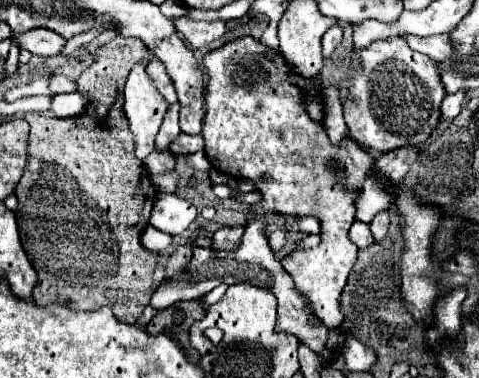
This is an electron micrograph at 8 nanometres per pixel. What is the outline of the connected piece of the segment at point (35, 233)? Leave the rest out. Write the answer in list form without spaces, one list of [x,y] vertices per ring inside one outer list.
[[[116,36],[108,44],[100,46],[94,64],[84,70],[76,80],[78,92],[90,100],[90,108],[102,106],[102,116],[84,114],[78,118],[48,118],[38,112],[30,112],[24,120],[30,124],[30,168],[18,182],[16,198],[16,222],[22,246],[38,272],[40,284],[34,288],[36,306],[64,304],[72,310],[94,312],[102,306],[110,306],[114,316],[124,324],[136,324],[144,306],[150,304],[154,294],[152,276],[158,266],[154,254],[154,268],[150,264],[150,252],[142,246],[142,230],[150,222],[156,190],[150,182],[150,174],[142,162],[134,156],[134,134],[130,132],[124,116],[122,88],[136,62],[146,56],[146,46],[138,38]]]

